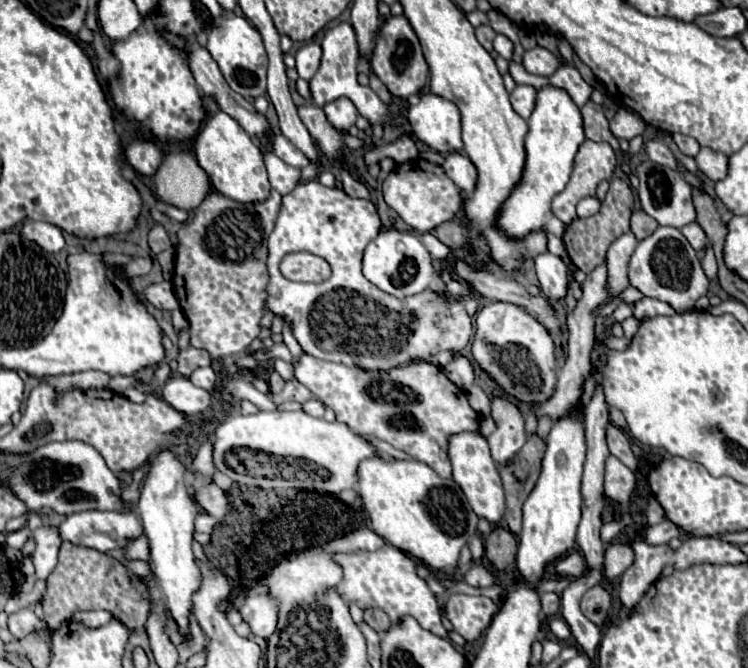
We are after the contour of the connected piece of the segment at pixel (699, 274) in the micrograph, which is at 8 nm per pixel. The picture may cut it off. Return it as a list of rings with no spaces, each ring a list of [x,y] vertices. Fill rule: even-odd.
[[[659,227],[637,245],[629,261],[629,283],[645,297],[669,303],[677,313],[693,311],[697,299],[709,291],[709,279],[697,259],[695,249],[675,227]]]

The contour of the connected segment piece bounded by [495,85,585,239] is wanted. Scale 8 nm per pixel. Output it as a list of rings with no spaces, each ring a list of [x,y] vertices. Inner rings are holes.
[[[547,85],[539,89],[535,111],[527,119],[527,123],[529,123],[529,133],[525,137],[527,159],[523,167],[523,177],[501,205],[495,217],[495,229],[509,239],[523,239],[535,231],[549,231],[561,237],[565,225],[553,215],[551,201],[555,195],[559,195],[565,189],[573,173],[575,155],[581,143],[585,141],[581,113],[563,89]]]

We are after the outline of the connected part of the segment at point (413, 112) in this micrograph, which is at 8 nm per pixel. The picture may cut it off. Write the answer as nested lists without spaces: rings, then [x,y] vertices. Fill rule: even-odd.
[[[423,93],[419,103],[407,109],[411,133],[441,155],[463,151],[461,117],[453,101]]]

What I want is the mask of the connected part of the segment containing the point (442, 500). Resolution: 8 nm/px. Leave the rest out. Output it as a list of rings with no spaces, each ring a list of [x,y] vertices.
[[[393,457],[363,461],[359,465],[359,495],[377,535],[401,551],[421,559],[431,569],[439,569],[443,575],[453,575],[465,539],[477,535],[477,515],[461,487],[453,479],[439,477],[429,465],[421,461],[399,461]]]

